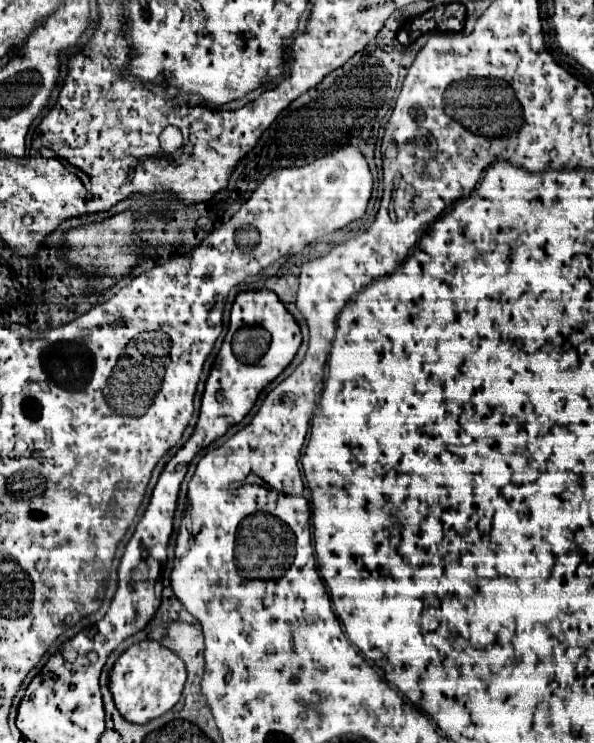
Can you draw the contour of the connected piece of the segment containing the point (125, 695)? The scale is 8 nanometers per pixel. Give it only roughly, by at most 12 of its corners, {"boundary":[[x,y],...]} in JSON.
{"boundary":[[154,640],[110,670],[120,714],[146,724],[168,712],[184,662]]}

